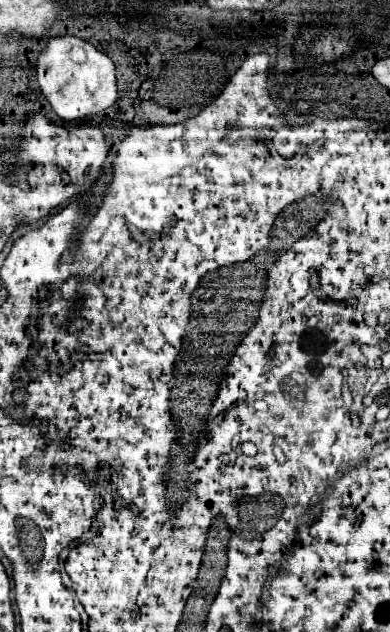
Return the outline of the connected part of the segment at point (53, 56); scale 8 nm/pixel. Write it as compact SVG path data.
M59 35L49 39L49 45L37 61L37 79L43 95L63 121L107 111L119 97L113 61L105 53L97 51L91 43L73 35Z

